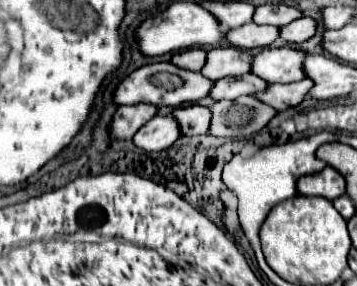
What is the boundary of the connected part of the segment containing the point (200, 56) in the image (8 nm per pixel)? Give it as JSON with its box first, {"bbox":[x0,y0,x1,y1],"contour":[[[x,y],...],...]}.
{"bbox":[171,48,205,72],"contour":[[[187,48],[173,54],[171,58],[171,64],[175,64],[181,70],[191,70],[191,72],[199,72],[203,62],[205,62],[205,50],[201,48]]]}

